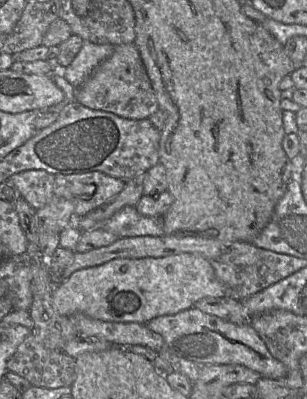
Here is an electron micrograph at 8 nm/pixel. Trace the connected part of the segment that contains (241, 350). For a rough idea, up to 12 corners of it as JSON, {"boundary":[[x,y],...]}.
{"boundary":[[192,307],[145,325],[198,365],[242,365],[281,379],[249,322]]}

